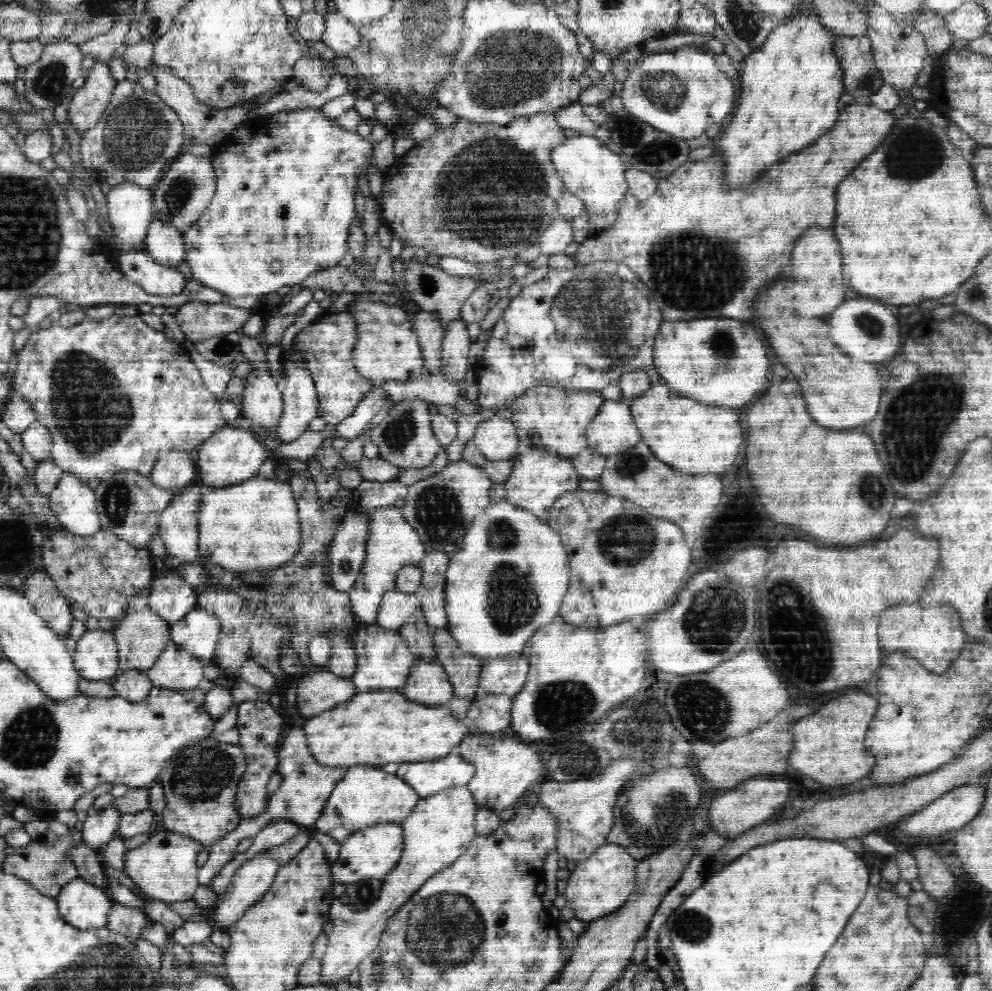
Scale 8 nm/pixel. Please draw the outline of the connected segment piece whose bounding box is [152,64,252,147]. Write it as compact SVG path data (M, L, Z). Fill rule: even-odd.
M154 64L152 75L157 81L157 86L154 89L156 95L176 111L181 123L184 125L184 134L187 140L196 140L196 142L214 147L226 135L230 135L232 131L242 126L244 122L249 122L252 118L250 116L252 107L230 107L228 109L213 110L204 106L196 99L192 87L185 80L176 76L175 72L167 66Z

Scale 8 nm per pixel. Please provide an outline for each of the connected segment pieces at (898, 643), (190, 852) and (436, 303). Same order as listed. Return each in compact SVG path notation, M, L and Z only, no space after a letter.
M919 603L900 604L888 608L880 618L880 646L888 652L908 652L932 672L946 672L969 641L968 634L961 627L958 612L946 604L922 608Z
M158 829L155 835L152 835L146 842L139 847L126 850L124 852L125 876L124 880L129 881L130 886L147 897L152 897L164 903L182 903L193 899L194 894L201 884L198 881L197 855L201 850L208 847L198 840L193 840L190 836L180 836L174 832L165 829Z
M412 259L409 265L404 267L405 273L405 294L417 304L419 309L430 312L437 311L441 327L444 329L450 322L461 320L460 312L464 302L470 298L470 294L482 284L477 281L477 277L472 276L452 276L445 273L440 267L427 265L425 262L417 262Z

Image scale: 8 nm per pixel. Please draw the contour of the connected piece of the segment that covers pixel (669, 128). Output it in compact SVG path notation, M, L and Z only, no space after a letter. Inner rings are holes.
M685 45L672 52L648 55L631 68L617 94L624 108L662 132L684 140L696 138L711 124L722 123L734 110L734 85L718 69L714 54Z

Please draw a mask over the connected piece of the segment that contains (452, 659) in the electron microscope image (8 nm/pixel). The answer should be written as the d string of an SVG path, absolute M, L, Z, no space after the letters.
M447 627L435 629L433 644L434 661L444 666L453 686L453 694L468 701L474 700L479 692L480 659L464 652Z

